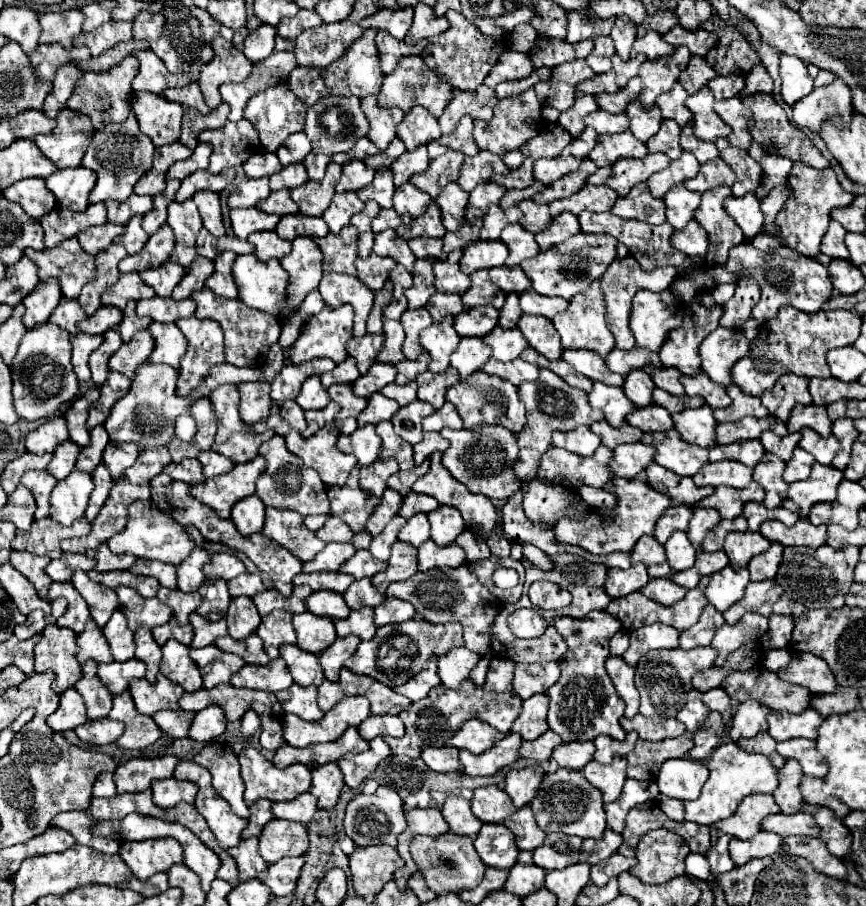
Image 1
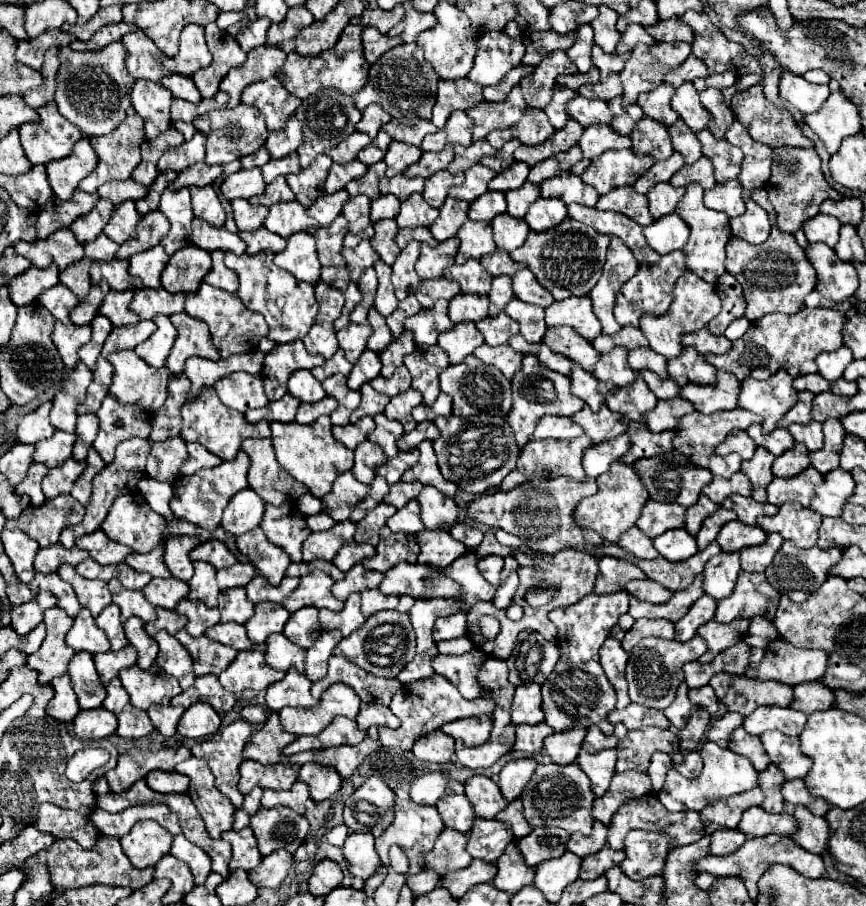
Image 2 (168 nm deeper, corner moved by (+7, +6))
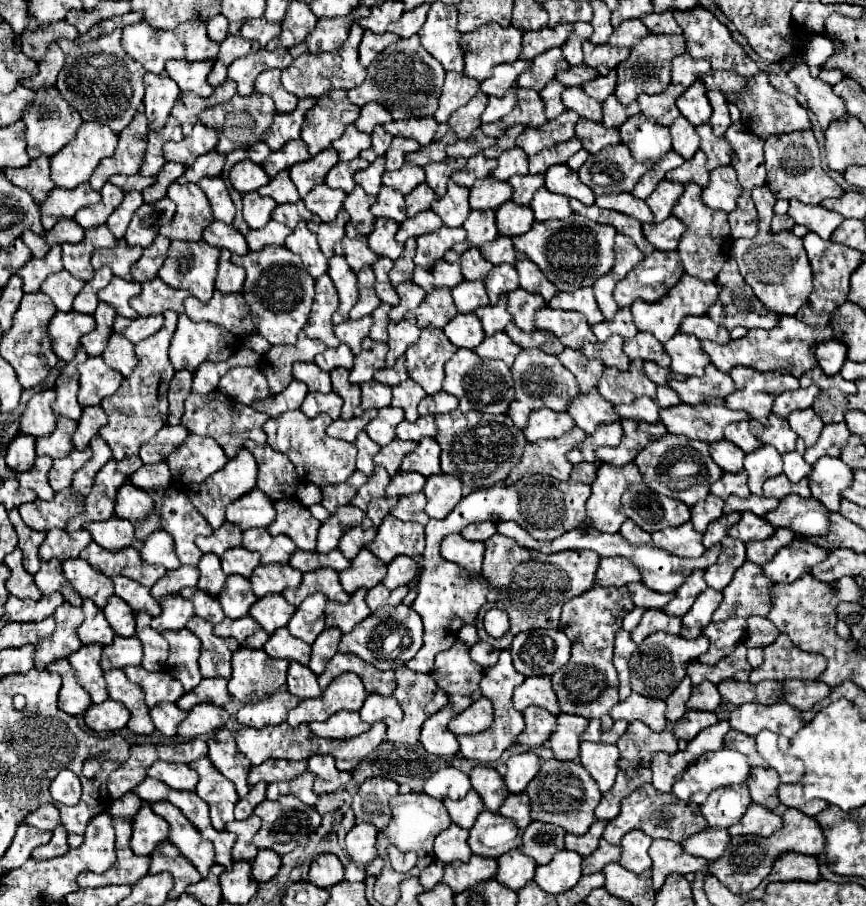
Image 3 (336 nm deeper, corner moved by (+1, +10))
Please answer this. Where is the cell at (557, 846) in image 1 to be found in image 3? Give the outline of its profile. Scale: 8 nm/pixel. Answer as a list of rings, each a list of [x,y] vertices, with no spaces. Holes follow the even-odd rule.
[[[533,821],[525,833],[523,833],[523,845],[519,847],[525,855],[533,857],[539,865],[545,865],[553,859],[557,851],[563,851],[565,831],[559,829],[559,825]]]

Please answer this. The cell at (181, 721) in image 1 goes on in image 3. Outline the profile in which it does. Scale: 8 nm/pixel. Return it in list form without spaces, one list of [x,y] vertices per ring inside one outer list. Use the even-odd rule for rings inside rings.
[[[155,705],[155,709],[151,709],[151,719],[165,737],[173,737],[185,717],[187,711],[181,711],[177,705]]]

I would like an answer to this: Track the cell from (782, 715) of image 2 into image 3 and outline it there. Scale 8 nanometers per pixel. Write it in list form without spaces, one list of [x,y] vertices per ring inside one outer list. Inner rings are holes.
[[[777,701],[773,705],[741,705],[729,715],[729,723],[733,729],[747,733],[751,737],[755,737],[763,729],[769,729],[773,733],[785,735],[787,739],[795,737],[795,733],[803,725],[807,725],[807,721],[801,717],[801,711],[787,705],[785,701]]]

